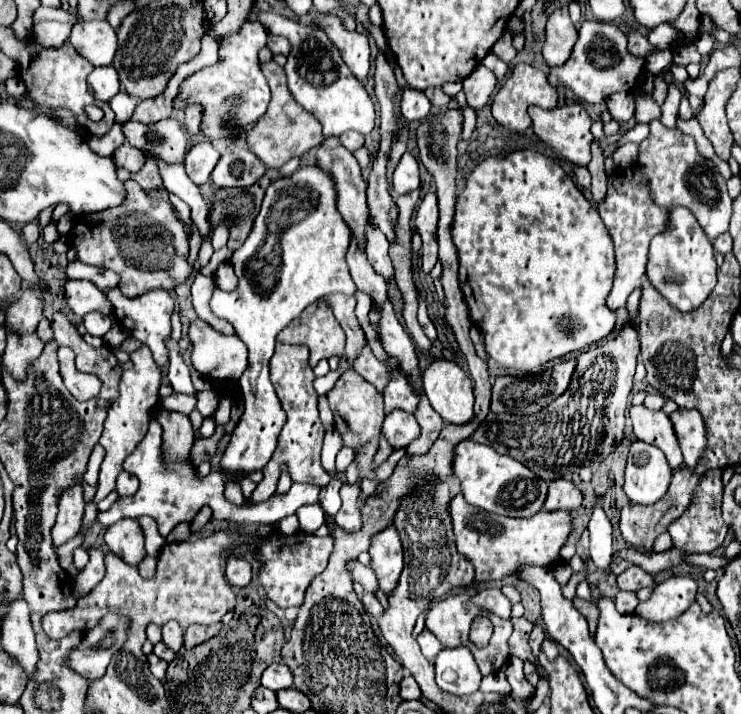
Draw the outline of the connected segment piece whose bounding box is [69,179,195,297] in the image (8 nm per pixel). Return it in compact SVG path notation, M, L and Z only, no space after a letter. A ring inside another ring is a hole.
M127 179L123 185L127 189L123 203L115 209L83 215L69 231L69 245L77 251L79 261L115 271L119 275L119 289L127 297L143 295L151 289L173 291L195 271L187 263L187 229L177 217L173 205L145 193L133 179ZM119 211L133 213L119 215Z

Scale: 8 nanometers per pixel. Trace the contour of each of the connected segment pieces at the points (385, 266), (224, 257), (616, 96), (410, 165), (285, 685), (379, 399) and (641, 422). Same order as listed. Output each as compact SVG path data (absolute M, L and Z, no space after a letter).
M371 227L367 231L367 257L371 257L371 265L375 265L375 271L383 273L383 277L387 277L387 283L393 283L395 269L387 255L387 249L389 249L389 243L383 237L383 233L379 229Z
M226 246L215 250L207 264L207 267L201 269L201 273L205 273L205 276L213 276L213 273L217 270L219 264L224 261L229 261L232 253L233 252Z
M613 93L607 99L607 109L619 123L625 123L635 113L635 99L631 93Z
M405 153L399 159L399 165L393 171L393 193L395 197L405 195L413 189L417 189L421 183L419 179L419 163L411 153Z
M273 663L263 671L263 679L261 685L273 691L279 689L289 689L293 685L293 677L291 677L291 669L287 669L285 663Z
M349 369L337 379L333 389L327 393L327 399L329 399L329 407L333 411L333 417L335 417L335 429L339 431L343 445L355 449L353 463L359 469L359 477L375 479L371 461L378 450L385 417L383 395L371 383L367 383L363 377L359 377L359 373L355 373L355 369Z
M643 405L631 407L629 415L637 439L659 447L665 453L667 463L673 469L679 469L683 465L683 455L669 417L663 411L649 411Z

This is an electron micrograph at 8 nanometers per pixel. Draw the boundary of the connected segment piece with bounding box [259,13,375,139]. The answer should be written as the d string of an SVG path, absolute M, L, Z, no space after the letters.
M261 13L259 21L267 29L267 33L283 35L289 39L291 51L283 67L289 93L323 125L323 137L337 137L339 133L349 129L355 129L361 135L371 133L375 125L373 101L367 95L363 83L351 75L349 67L343 63L325 29L315 23L301 23L275 13Z

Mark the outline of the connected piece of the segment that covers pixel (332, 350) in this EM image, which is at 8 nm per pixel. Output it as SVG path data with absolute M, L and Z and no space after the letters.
M319 299L315 305L309 305L295 321L291 321L291 325L279 333L277 341L287 345L305 345L311 353L309 365L315 367L321 359L343 353L345 333L339 321L335 321L327 301Z

